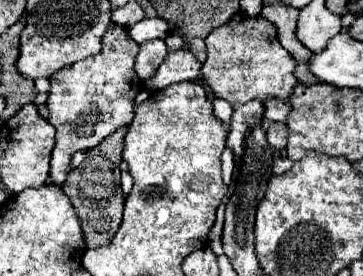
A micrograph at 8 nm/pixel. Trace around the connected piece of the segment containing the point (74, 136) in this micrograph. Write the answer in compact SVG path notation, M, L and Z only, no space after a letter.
M112 24L102 38L100 54L66 66L50 76L50 96L46 104L50 108L48 122L56 128L56 146L50 162L50 176L54 184L64 184L74 152L98 146L116 128L132 122L136 106L134 98L144 88L134 70L136 56L138 44L128 36L128 28Z

